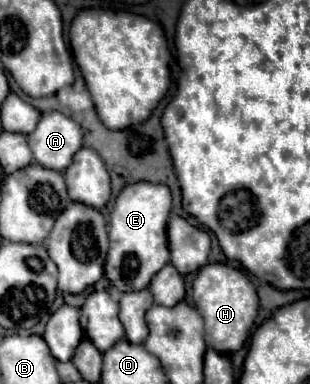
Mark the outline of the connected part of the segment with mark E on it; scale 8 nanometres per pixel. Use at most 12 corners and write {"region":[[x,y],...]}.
{"region":[[127,184],[111,212],[105,276],[147,288],[169,262],[165,184]]}

